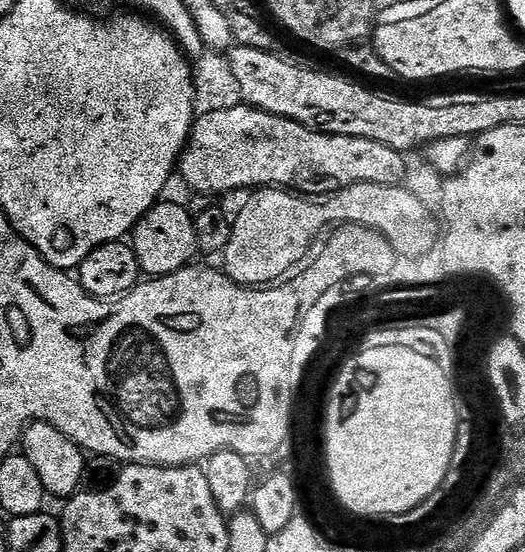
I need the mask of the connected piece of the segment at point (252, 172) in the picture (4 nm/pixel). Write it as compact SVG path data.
M241 104L234 108L200 114L192 123L188 143L178 163L178 178L189 186L193 195L215 196L214 194L232 194L235 190L255 191L257 188L288 188L295 178L300 178L309 170L312 174L321 174L337 187L358 184L386 184L399 186L403 183L409 159L403 153L386 144L374 140L362 140L354 136L334 136L319 134L289 118L275 118L270 112Z

